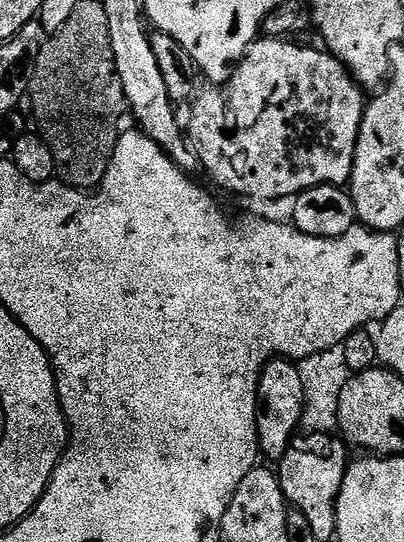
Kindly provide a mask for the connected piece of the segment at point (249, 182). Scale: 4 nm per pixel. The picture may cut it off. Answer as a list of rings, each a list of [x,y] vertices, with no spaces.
[[[267,35],[249,46],[227,83],[227,97],[215,89],[204,88],[194,98],[191,122],[185,125],[198,164],[207,168],[208,175],[221,188],[255,201],[279,201],[282,197],[294,199],[318,185],[343,187],[350,182],[365,93],[333,54]]]

